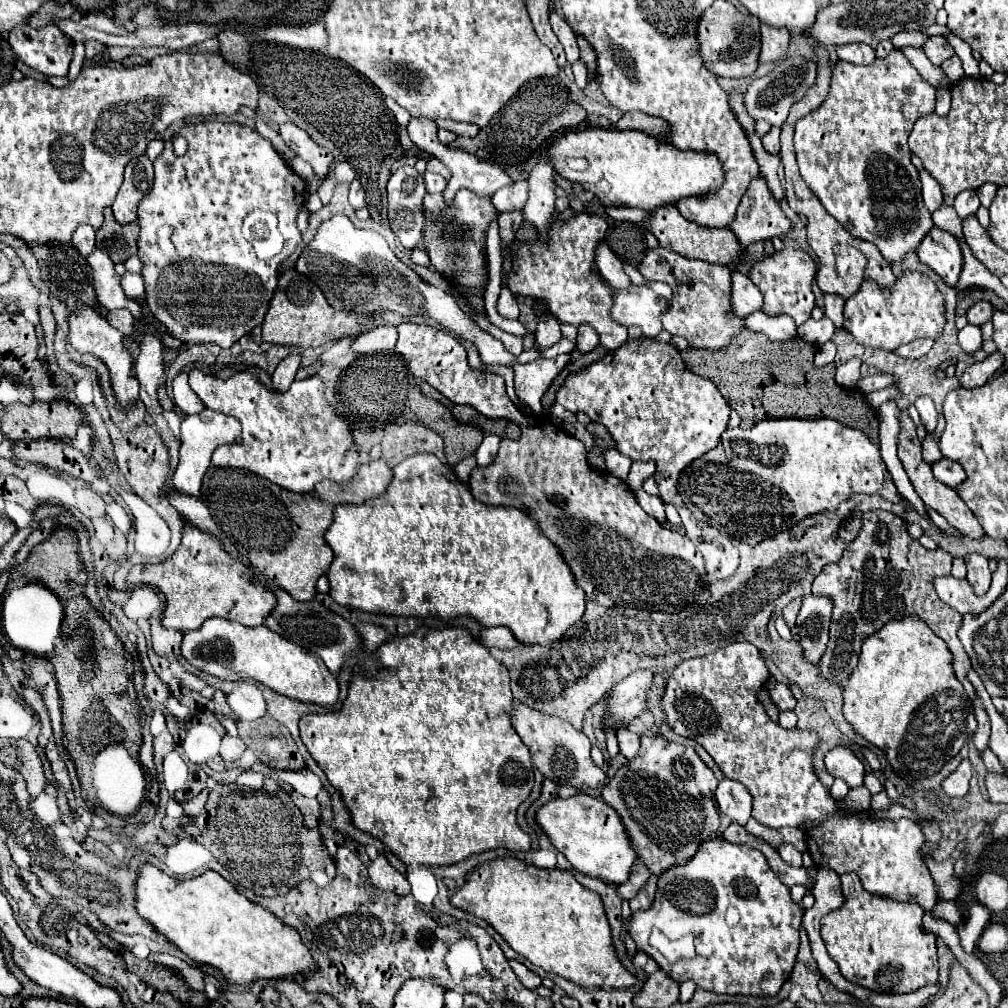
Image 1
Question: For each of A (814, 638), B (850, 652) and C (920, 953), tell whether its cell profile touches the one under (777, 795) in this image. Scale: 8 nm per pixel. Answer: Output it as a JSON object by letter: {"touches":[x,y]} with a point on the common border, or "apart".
{"A":"apart","B":"apart","C":{"touches":[882,895]}}

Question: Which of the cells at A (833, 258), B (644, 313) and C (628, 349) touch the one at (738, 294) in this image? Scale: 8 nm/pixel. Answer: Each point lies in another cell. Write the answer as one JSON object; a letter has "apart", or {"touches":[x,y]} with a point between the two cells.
{"A":"apart","B":"apart","C":"apart"}

